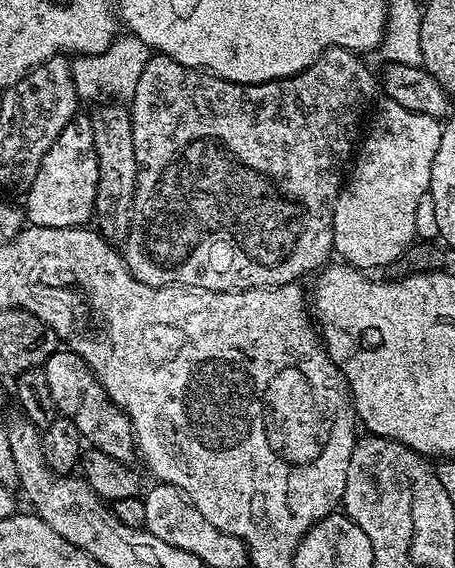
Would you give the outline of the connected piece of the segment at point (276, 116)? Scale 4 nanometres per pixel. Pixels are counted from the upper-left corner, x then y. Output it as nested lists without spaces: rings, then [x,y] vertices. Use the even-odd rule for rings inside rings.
[[[328,49],[311,67],[296,73],[294,77],[284,77],[282,81],[268,81],[262,85],[240,85],[216,77],[214,73],[188,69],[183,67],[183,63],[177,63],[175,59],[164,55],[150,56],[143,75],[139,77],[139,83],[135,85],[135,95],[131,102],[137,190],[131,227],[123,242],[125,266],[131,271],[131,275],[151,287],[171,285],[234,293],[240,289],[264,289],[297,283],[302,280],[300,277],[307,276],[312,269],[320,270],[334,252],[333,208],[347,180],[347,170],[355,157],[355,146],[362,132],[361,120],[373,101],[373,73],[361,61],[364,60],[352,49]]]

